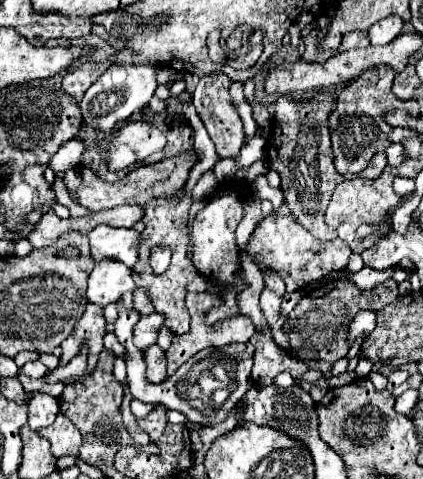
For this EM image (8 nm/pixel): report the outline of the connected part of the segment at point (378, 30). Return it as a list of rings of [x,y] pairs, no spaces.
[[[387,16],[379,22],[375,22],[369,28],[369,40],[373,46],[385,46],[391,40],[395,40],[403,32],[403,20],[399,16]]]

